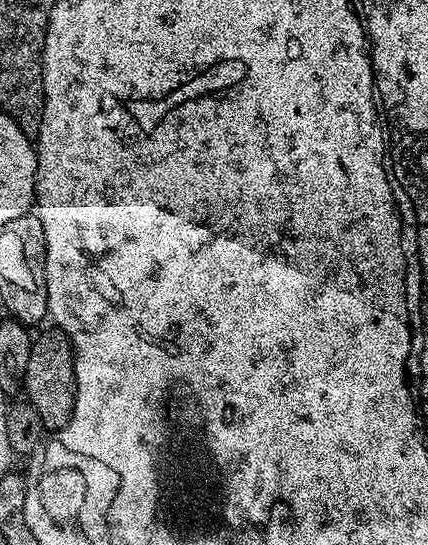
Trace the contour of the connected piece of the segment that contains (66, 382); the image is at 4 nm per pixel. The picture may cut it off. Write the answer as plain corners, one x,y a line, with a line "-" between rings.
48,327
48,332
34,337
29,366
23,375
23,390
26,403
31,404
41,414
41,422
48,433
58,433
73,414
75,405
75,353
71,340
60,328

